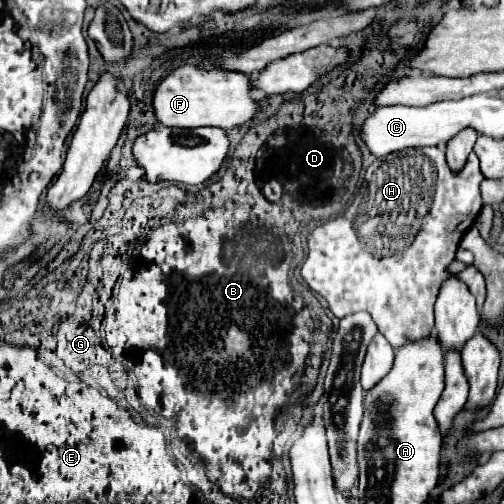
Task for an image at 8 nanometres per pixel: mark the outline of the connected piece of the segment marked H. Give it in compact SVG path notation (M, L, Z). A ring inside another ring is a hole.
M421 147L417 149L417 155L401 155L401 153L391 153L387 157L381 157L377 159L375 163L371 163L365 171L365 179L361 183L361 189L357 193L357 197L353 199L353 203L343 211L339 213L337 217L329 219L329 221L323 221L319 227L313 227L307 235L307 259L301 267L301 277L303 281L315 291L319 293L331 313L335 317L345 317L345 315L351 315L351 313L357 313L357 311L367 311L371 313L373 321L377 323L379 331L387 337L387 341L393 345L393 347L401 347L407 339L421 339L425 335L429 335L433 331L433 305L435 305L435 299L437 299L437 293L439 293L439 287L441 283L451 277L451 273L447 273L447 267L449 263L455 259L455 251L459 247L459 241L461 237L465 235L465 231L475 223L483 203L481 203L481 195L479 195L479 183L483 181L483 175L479 171L479 159L475 153L469 155L469 161L465 163L465 169L461 169L461 173L453 173L453 169L449 169L447 165L447 159L445 159L445 151L441 147Z

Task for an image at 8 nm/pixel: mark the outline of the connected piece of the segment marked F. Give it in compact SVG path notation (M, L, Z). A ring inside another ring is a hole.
M183 65L163 77L153 93L153 115L163 127L221 127L233 129L255 117L257 93L251 91L249 77L235 71L199 71L193 65Z

